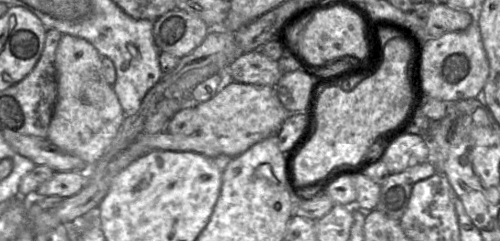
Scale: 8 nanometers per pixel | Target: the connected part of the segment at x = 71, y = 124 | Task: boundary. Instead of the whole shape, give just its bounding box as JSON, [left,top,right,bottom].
[46,34,125,169]

